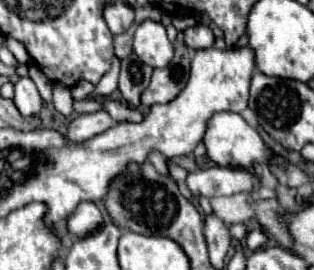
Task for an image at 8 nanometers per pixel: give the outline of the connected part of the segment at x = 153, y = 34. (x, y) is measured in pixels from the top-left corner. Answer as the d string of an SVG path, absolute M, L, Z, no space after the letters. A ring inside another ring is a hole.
M145 19L133 37L133 51L151 67L163 67L173 57L173 43L167 39L163 23Z

